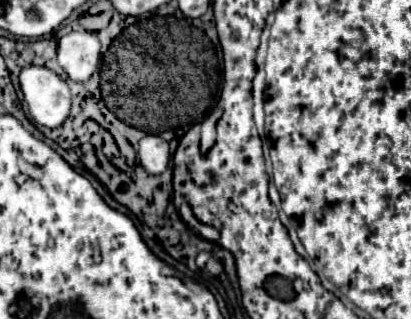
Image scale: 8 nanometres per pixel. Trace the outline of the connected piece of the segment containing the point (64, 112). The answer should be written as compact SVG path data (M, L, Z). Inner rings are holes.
M27 66L19 74L23 98L37 124L57 128L65 122L71 108L67 82L45 66Z

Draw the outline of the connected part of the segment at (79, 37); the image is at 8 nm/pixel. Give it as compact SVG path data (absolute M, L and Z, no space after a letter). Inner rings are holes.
M69 32L59 38L57 58L71 80L89 80L101 58L99 40L87 32Z

